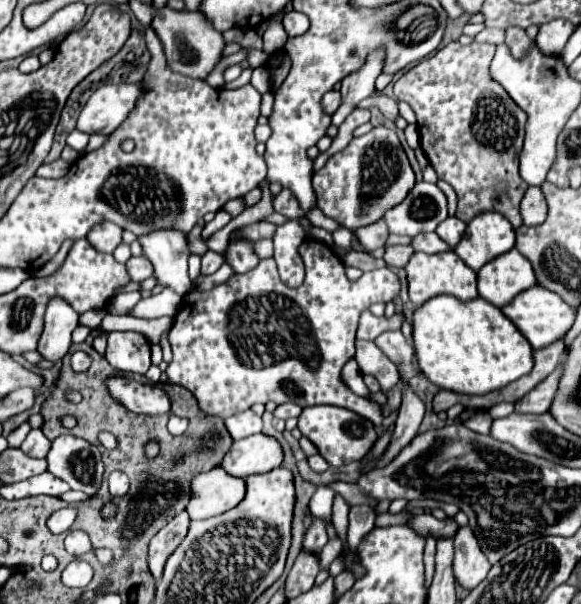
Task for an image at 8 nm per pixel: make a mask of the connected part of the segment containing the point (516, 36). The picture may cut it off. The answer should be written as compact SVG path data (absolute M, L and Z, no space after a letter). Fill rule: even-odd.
M509 27L507 29L507 41L505 43L511 49L515 59L523 59L529 53L529 49L533 47L533 39L529 39L527 33L519 27Z

